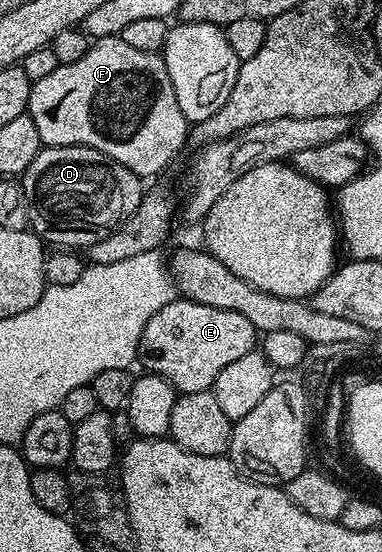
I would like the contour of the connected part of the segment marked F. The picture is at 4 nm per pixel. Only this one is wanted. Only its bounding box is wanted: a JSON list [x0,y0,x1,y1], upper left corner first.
[27,36,190,178]

